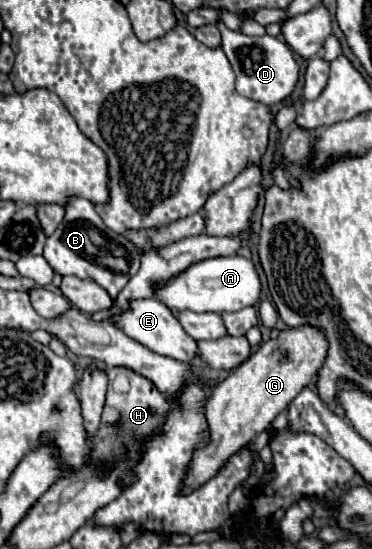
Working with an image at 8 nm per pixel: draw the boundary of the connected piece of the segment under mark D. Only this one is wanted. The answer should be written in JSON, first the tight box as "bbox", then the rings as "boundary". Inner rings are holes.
{"bbox":[216,22,298,106],"boundary":[[[216,22],[216,26],[222,34],[224,52],[236,72],[236,92],[240,96],[246,96],[250,100],[270,106],[286,100],[292,94],[298,82],[298,62],[294,60],[294,52],[284,40],[268,34],[264,36],[238,34],[234,30],[228,30],[224,22]]]}

